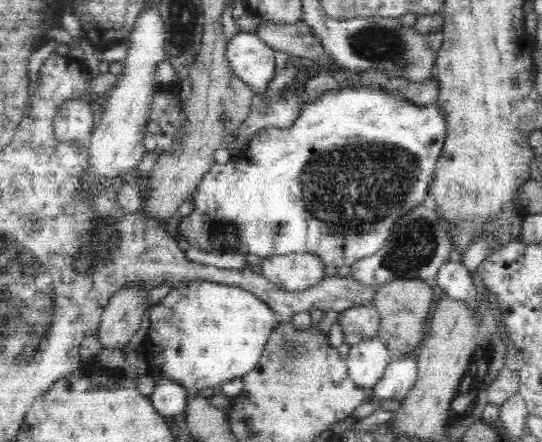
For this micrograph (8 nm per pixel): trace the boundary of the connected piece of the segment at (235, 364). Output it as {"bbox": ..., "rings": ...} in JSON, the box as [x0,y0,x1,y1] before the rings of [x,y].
{"bbox":[141,279,282,397],"rings":[[[200,279],[174,285],[166,296],[149,307],[149,315],[150,326],[141,347],[149,374],[155,383],[165,378],[181,384],[190,397],[195,397],[198,390],[216,387],[250,372],[258,364],[274,326],[282,319],[255,294],[243,288]]]}

